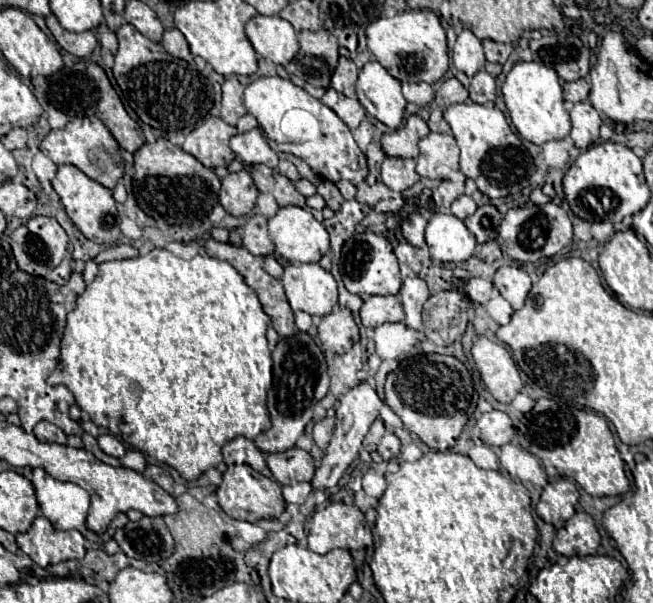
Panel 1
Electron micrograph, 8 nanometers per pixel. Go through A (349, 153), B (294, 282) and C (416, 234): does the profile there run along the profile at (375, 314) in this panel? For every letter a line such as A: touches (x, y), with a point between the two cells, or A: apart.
A: apart
B: apart
C: apart

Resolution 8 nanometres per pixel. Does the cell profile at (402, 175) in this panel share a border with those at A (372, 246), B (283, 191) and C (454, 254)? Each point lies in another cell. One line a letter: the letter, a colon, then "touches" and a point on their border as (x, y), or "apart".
A: apart
B: apart
C: apart

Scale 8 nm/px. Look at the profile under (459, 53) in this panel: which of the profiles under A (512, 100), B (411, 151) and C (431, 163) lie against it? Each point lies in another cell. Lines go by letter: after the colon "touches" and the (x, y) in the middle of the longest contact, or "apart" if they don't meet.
A: apart
B: apart
C: apart

